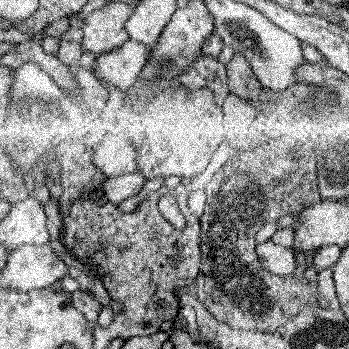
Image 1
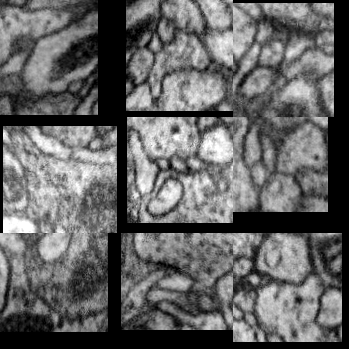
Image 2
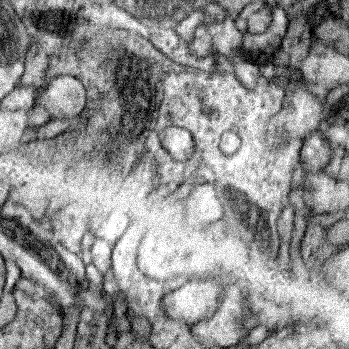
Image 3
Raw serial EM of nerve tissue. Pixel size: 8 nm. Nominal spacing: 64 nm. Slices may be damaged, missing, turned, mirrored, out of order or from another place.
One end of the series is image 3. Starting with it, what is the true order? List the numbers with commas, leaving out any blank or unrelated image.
3, 2, 1

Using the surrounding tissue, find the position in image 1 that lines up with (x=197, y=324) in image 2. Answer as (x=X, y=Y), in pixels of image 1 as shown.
(x=150, y=347)

